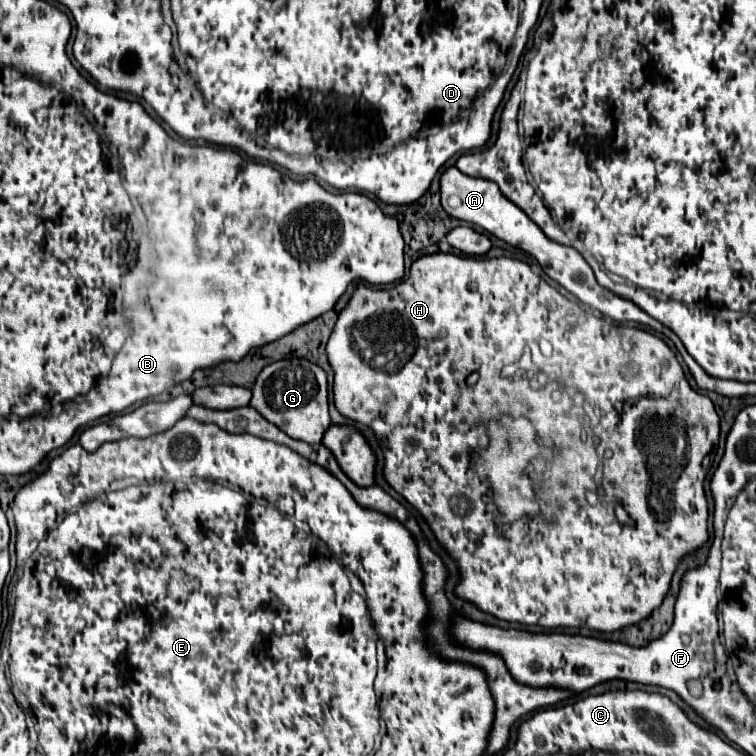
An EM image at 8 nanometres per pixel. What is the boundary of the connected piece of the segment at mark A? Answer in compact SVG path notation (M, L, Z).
M451 165L441 175L441 203L443 203L443 209L451 217L461 219L461 221L469 221L469 223L489 231L497 239L501 239L501 241L505 241L505 243L509 243L513 247L519 247L519 249L531 253L539 261L543 271L553 281L557 281L563 289L573 293L587 307L603 313L605 317L611 317L617 323L635 321L635 323L649 325L651 329L663 333L663 325L659 321L655 321L651 315L647 315L643 309L633 305L629 299L623 299L617 293L601 287L597 283L597 279L595 279L593 269L589 267L589 263L581 257L581 253L577 249L567 247L567 245L559 245L559 243L551 241L547 235L543 235L543 231L517 205L513 205L507 197L503 197L499 193L499 187L495 183L463 175L455 165Z

